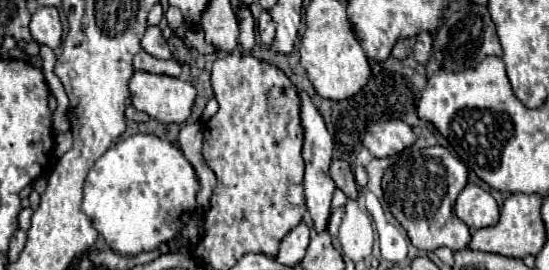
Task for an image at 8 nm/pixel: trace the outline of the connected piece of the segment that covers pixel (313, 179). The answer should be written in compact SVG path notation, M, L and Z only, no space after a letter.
M306 91L298 93L300 97L300 123L304 129L304 147L302 147L302 159L306 163L306 175L304 175L304 191L306 191L306 207L312 215L314 227L316 231L324 231L326 229L326 221L330 215L330 201L332 201L332 193L336 189L334 181L328 175L328 167L332 161L332 137L326 131L324 119L320 115L320 111L316 109L316 105L312 103L310 95Z

